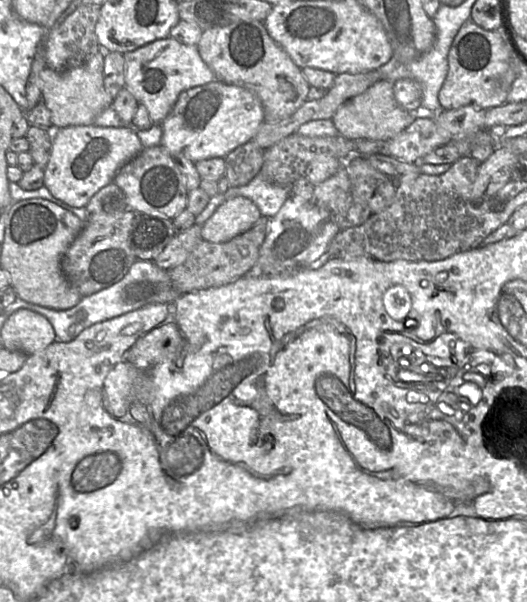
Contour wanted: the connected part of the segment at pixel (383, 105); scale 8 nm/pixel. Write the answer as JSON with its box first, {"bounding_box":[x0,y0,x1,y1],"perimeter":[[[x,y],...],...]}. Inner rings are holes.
{"bounding_box":[332,80,415,142],"perimeter":[[[380,80],[365,92],[342,104],[332,121],[338,132],[351,140],[367,139],[376,142],[387,142],[406,129],[415,119],[415,114],[403,109],[394,96],[394,83]]]}

